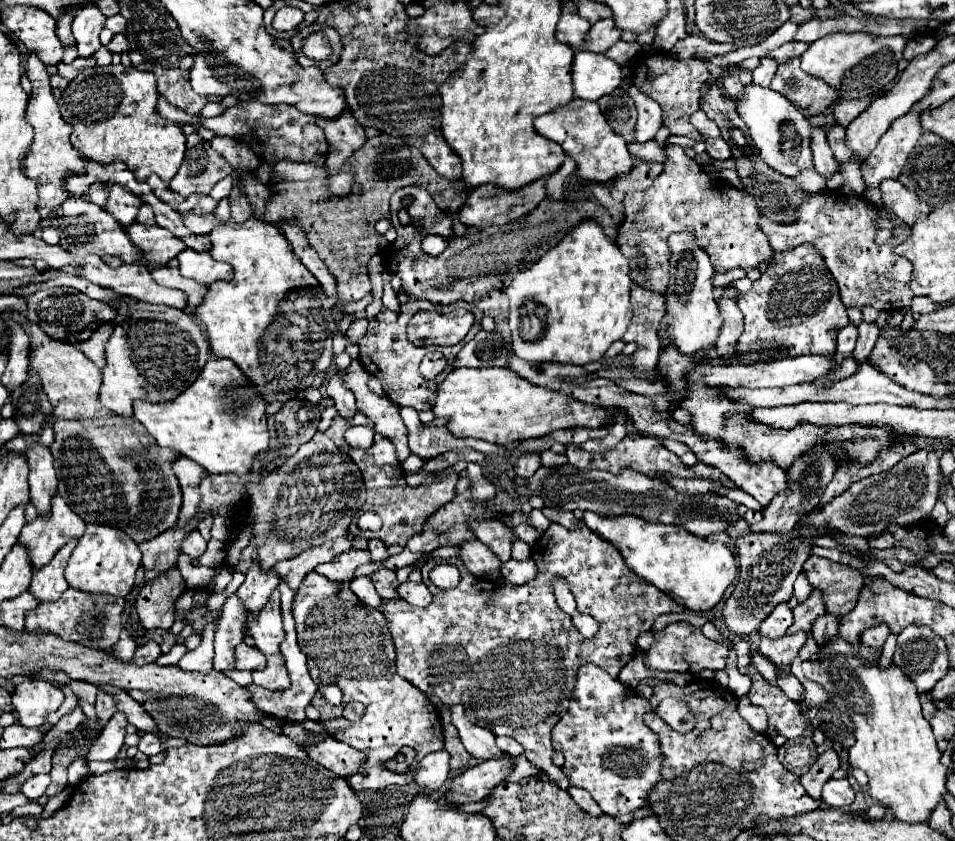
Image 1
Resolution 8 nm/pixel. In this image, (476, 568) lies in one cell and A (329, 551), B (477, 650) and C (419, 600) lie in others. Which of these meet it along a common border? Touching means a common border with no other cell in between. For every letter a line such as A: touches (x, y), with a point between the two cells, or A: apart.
A: apart
B: touches (477, 575)
C: apart

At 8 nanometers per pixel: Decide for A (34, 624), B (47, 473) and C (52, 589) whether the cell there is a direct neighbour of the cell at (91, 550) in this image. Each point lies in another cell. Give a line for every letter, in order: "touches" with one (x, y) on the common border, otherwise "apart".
A: touches (96, 593)
B: apart
C: touches (67, 563)

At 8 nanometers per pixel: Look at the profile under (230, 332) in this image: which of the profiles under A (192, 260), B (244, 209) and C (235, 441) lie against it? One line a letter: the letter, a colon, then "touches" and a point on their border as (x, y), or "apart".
A: touches (225, 262)
B: touches (242, 222)
C: touches (239, 370)

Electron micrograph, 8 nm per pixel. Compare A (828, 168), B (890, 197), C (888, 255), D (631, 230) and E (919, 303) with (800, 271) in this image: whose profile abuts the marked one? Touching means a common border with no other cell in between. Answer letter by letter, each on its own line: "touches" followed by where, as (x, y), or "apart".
A: apart
B: apart
C: touches (825, 266)
D: touches (774, 259)
E: apart

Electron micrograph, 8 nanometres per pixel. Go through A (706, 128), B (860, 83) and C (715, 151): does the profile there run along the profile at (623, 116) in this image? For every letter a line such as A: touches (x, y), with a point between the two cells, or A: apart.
A: apart
B: apart
C: apart

